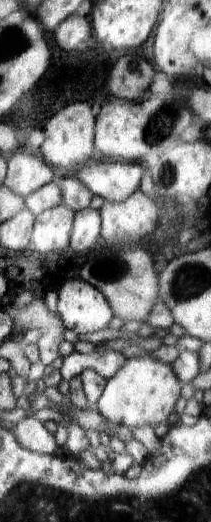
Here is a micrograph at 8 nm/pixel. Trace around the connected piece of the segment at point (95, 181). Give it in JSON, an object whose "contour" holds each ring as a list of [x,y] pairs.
{"contour":[[[102,159],[79,169],[77,177],[106,201],[123,202],[139,190],[142,167],[134,161],[104,163]]]}

